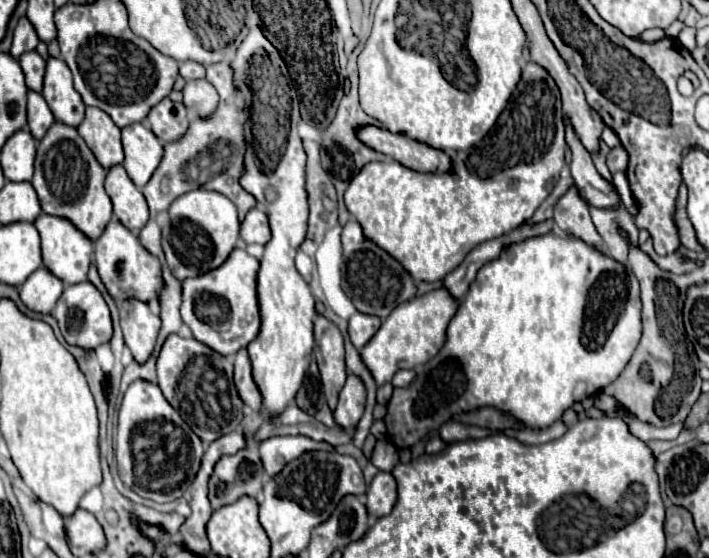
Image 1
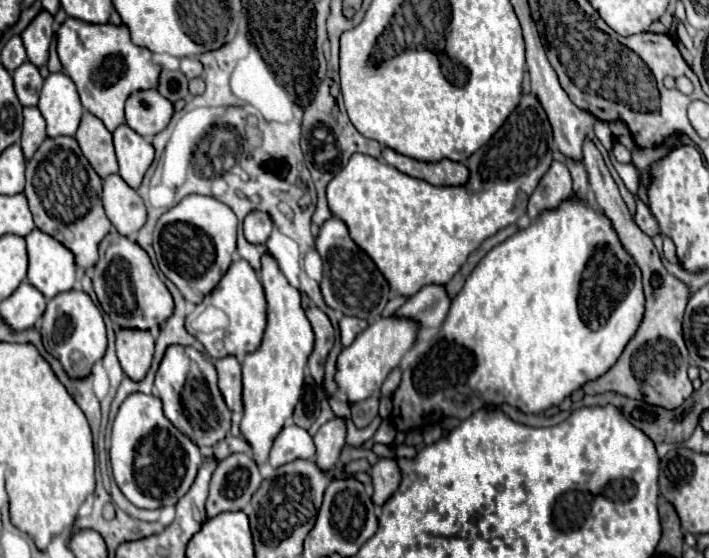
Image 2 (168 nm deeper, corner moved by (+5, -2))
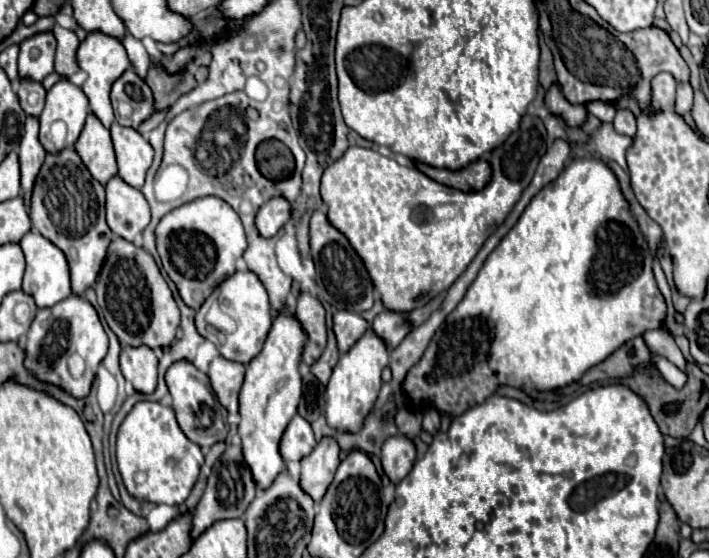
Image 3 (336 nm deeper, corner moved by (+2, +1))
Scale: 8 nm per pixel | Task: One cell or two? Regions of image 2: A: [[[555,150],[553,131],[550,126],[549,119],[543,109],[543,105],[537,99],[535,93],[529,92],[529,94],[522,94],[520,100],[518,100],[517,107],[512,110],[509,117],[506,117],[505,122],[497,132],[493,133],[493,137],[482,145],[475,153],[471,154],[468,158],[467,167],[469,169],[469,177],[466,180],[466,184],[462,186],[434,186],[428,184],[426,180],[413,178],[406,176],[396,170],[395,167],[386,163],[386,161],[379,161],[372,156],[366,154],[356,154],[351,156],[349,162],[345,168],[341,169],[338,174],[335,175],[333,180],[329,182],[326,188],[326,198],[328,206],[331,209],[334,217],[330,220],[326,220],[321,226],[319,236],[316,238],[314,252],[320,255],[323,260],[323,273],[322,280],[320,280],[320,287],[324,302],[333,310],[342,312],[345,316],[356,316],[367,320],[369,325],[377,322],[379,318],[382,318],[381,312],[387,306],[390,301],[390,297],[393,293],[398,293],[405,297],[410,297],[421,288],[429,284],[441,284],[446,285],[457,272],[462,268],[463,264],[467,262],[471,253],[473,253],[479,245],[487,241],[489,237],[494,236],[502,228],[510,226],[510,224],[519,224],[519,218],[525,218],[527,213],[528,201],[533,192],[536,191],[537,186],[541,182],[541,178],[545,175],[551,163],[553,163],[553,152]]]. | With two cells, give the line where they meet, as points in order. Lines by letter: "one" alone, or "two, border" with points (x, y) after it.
A: two, border (334, 216), (346, 225), (350, 237), (369, 256), (393, 292)

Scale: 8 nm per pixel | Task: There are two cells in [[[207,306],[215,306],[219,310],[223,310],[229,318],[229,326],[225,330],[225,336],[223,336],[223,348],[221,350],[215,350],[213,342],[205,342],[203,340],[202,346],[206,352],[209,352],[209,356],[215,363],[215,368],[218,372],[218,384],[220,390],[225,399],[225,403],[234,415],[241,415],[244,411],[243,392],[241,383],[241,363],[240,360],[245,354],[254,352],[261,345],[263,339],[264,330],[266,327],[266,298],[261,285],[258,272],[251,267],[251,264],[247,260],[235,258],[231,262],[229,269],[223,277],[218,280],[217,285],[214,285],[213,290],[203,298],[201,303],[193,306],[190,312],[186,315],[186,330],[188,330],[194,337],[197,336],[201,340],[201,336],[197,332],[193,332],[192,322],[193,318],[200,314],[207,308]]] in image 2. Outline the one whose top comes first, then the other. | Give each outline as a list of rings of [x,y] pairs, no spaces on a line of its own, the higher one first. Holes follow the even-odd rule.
[[[235,258],[231,262],[229,269],[223,277],[218,280],[217,285],[214,285],[213,290],[203,298],[201,303],[193,306],[190,312],[186,315],[186,330],[188,330],[194,337],[197,336],[201,340],[201,336],[197,332],[193,332],[192,322],[193,318],[200,314],[207,308],[207,306],[215,306],[219,310],[223,310],[229,318],[229,326],[225,330],[225,336],[223,336],[223,348],[221,350],[215,350],[213,342],[205,342],[203,340],[202,346],[205,348],[206,352],[209,352],[209,356],[212,361],[217,359],[225,358],[226,356],[236,356],[238,359],[242,359],[245,354],[249,352],[254,352],[261,345],[263,339],[264,330],[266,327],[266,298],[263,291],[263,286],[261,285],[258,272],[251,267],[251,264],[247,260],[240,258]]]
[[[226,356],[214,361],[218,372],[218,384],[225,399],[225,403],[234,415],[241,415],[244,411],[243,392],[241,383],[241,363],[236,356]]]

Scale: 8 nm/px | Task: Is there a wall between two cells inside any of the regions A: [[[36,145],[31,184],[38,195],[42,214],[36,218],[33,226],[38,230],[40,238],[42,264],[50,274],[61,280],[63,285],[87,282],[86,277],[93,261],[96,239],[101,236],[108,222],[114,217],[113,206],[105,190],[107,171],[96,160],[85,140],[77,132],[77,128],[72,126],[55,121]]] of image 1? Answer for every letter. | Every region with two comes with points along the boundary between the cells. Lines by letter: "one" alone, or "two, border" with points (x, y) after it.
A: two, border (42, 213), (45, 212), (57, 217), (64, 217), (94, 243)

